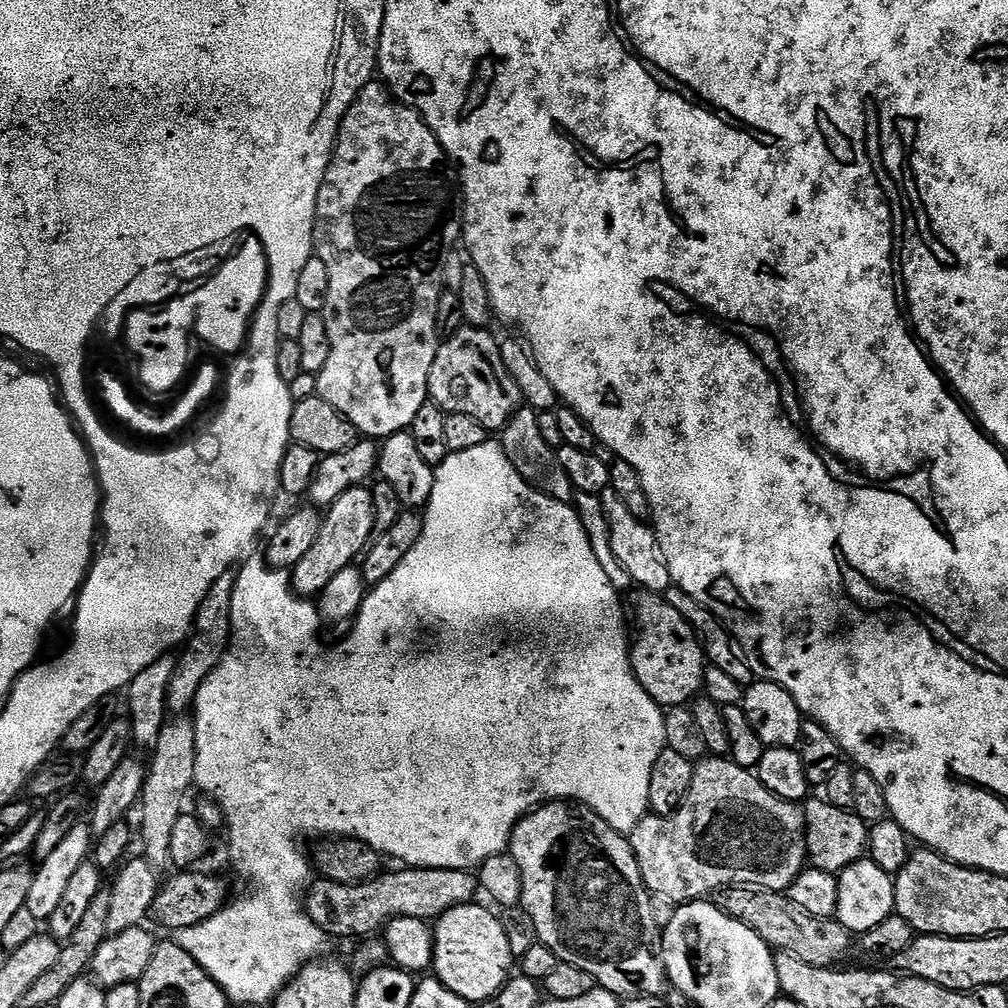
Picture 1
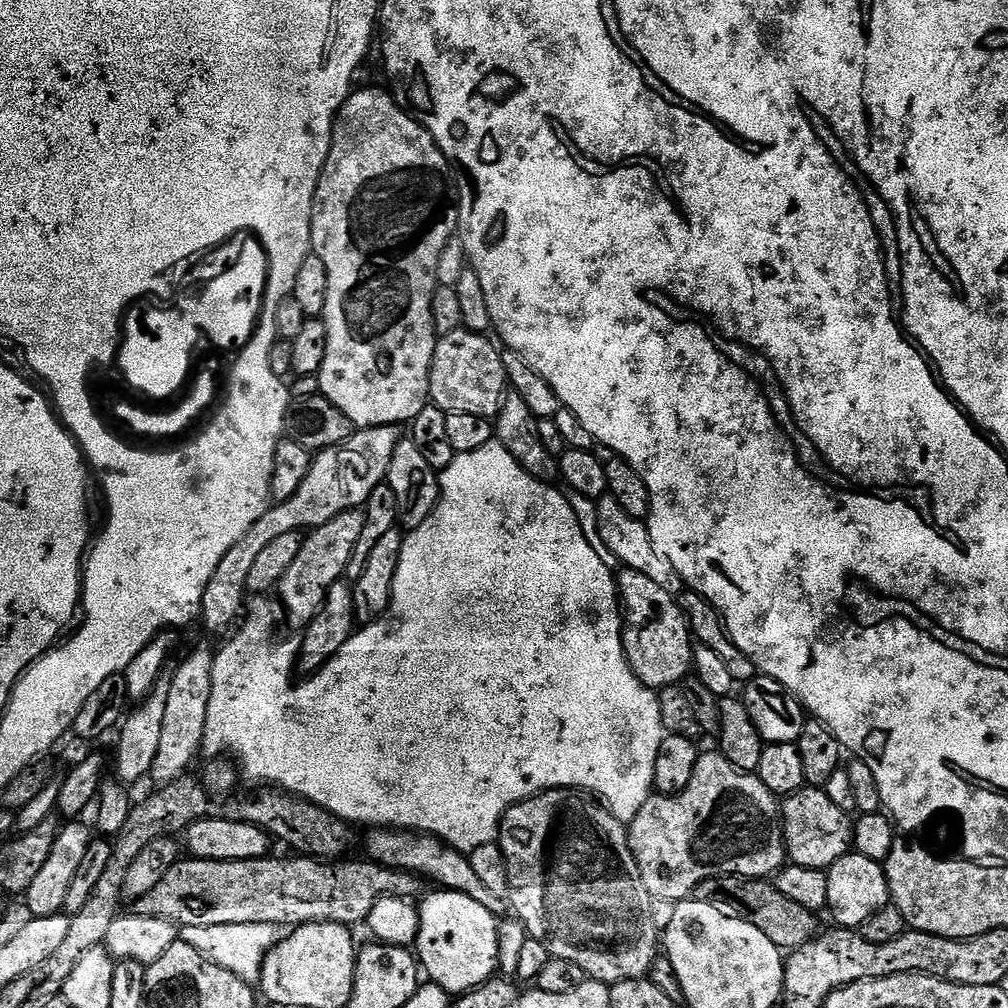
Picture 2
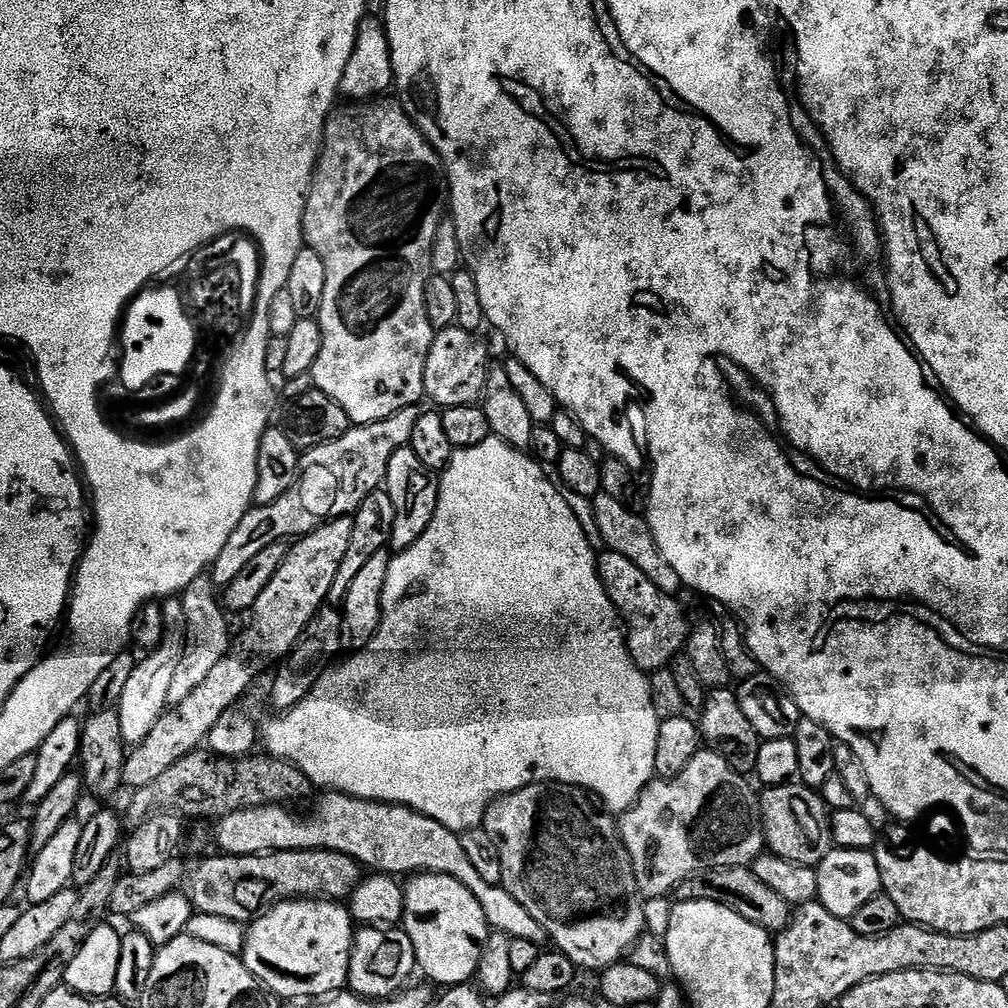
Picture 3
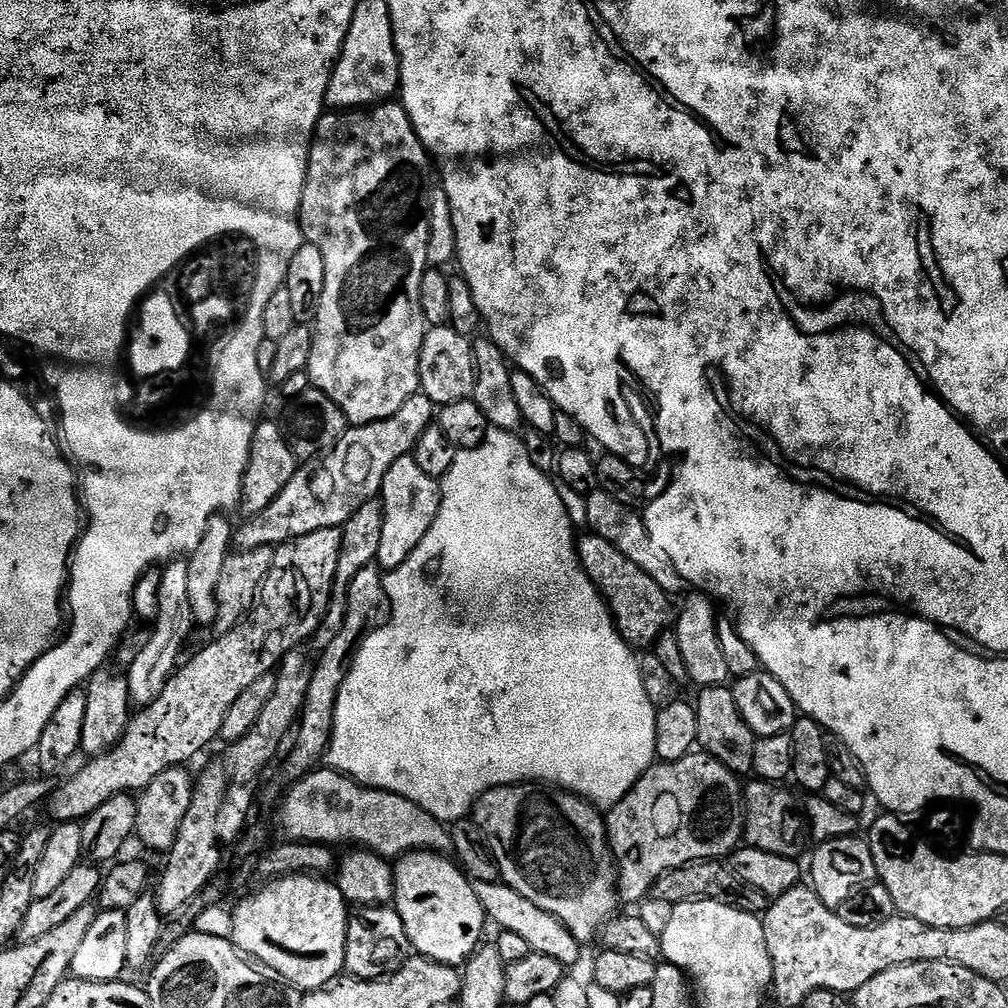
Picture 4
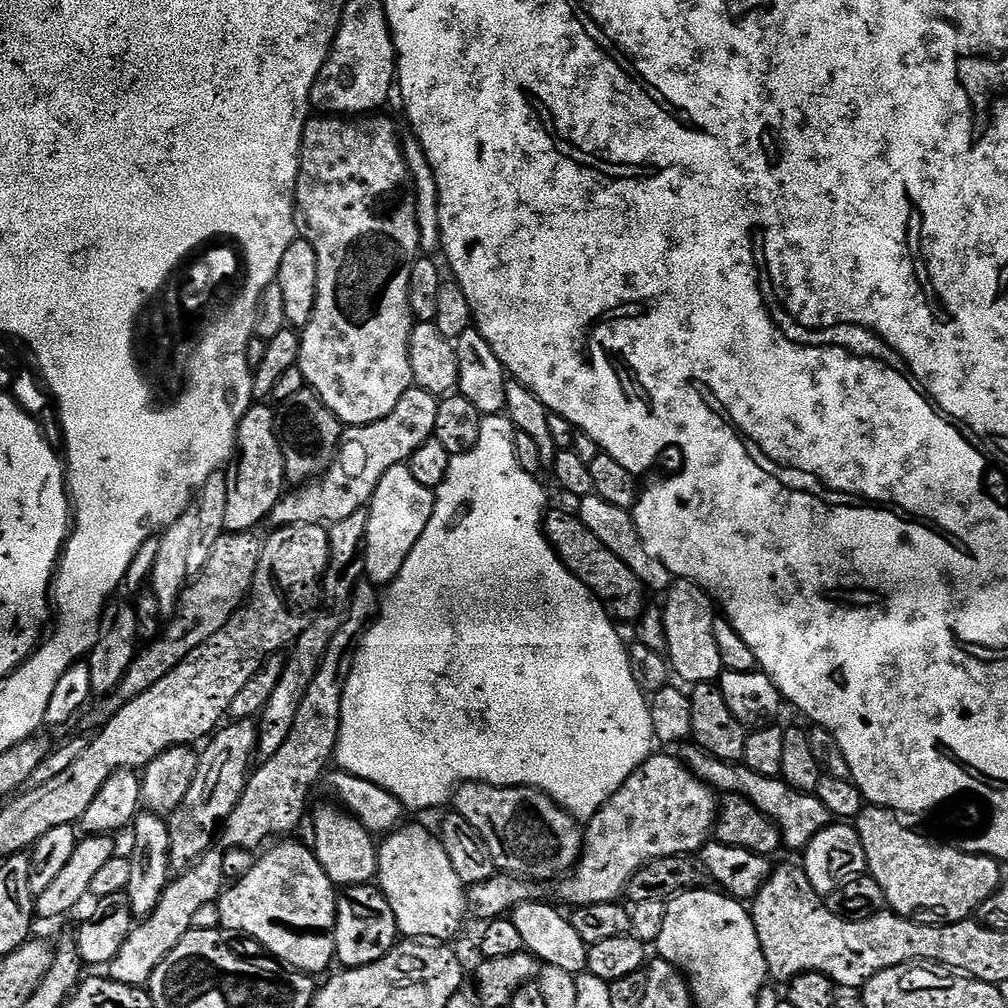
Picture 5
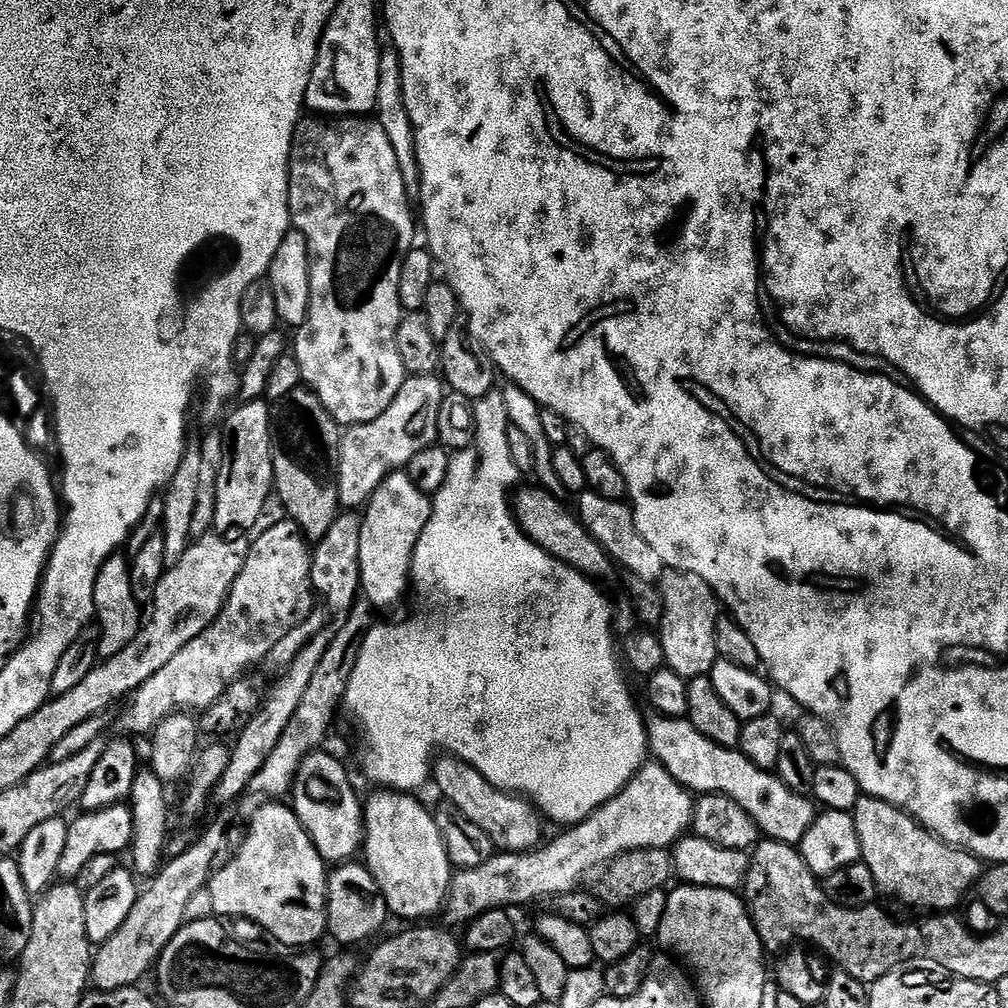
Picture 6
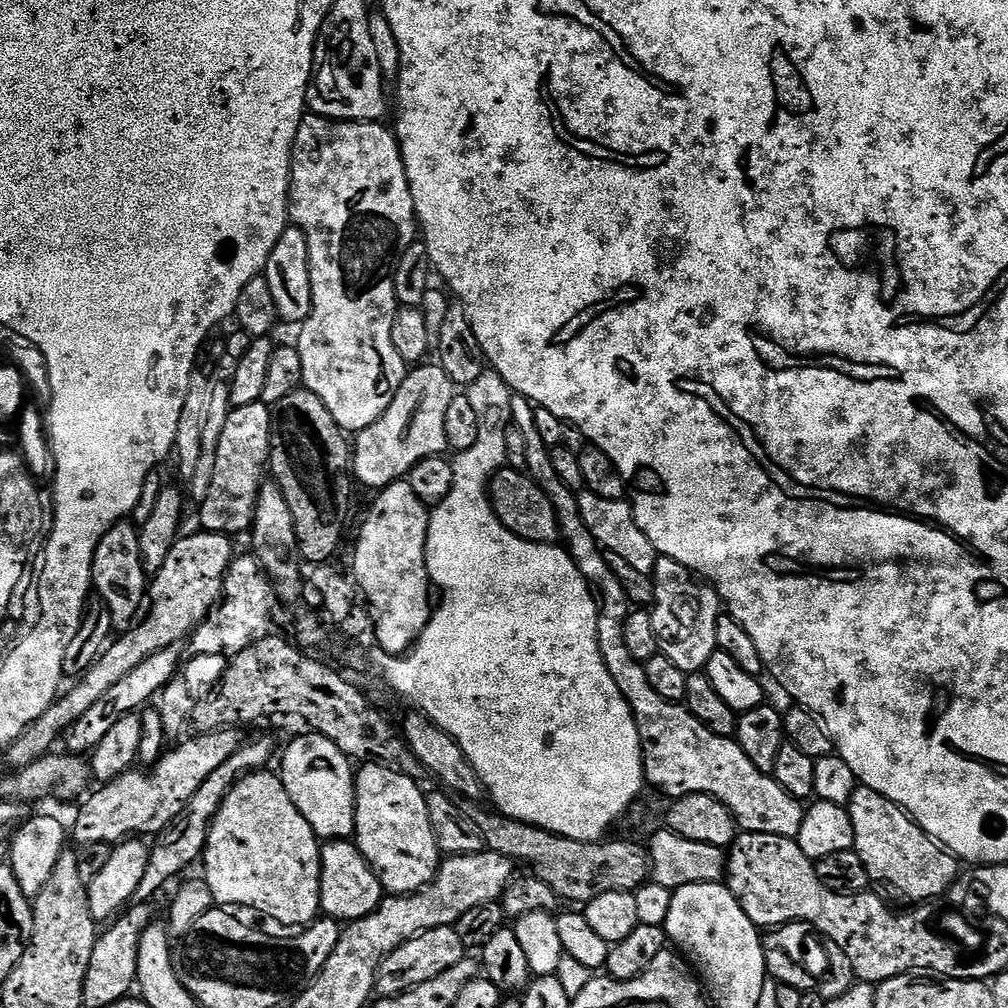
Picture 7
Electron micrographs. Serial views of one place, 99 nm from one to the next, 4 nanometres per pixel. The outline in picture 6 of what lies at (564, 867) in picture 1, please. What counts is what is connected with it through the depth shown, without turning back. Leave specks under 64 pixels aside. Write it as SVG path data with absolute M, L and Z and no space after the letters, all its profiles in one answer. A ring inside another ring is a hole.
M451 754L441 755L433 763L431 779L434 784L436 780L436 788L444 795L443 799L447 803L458 806L458 810L462 810L462 814L466 814L470 822L490 834L493 845L500 852L531 852L541 847L545 839L546 820L531 800L496 788L474 766Z

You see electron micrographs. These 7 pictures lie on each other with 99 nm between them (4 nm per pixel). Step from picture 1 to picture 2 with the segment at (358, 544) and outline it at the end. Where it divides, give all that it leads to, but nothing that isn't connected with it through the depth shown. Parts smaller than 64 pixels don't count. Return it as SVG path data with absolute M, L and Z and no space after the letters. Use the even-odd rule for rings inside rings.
M353 510L338 514L330 522L311 529L304 536L304 545L302 550L298 550L298 558L294 558L290 570L286 570L278 585L278 600L282 605L286 624L288 620L290 627L303 630L316 617L318 610L324 605L330 586L334 586L334 582L347 573L350 554L354 554L354 546L358 546L363 525L363 511Z

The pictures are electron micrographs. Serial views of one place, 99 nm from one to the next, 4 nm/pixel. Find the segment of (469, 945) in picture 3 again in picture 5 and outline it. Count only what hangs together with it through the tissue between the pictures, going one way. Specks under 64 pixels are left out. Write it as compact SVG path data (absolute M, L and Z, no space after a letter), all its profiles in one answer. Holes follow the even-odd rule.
M407 824L379 841L378 887L394 910L401 937L451 941L451 936L459 934L468 912L466 886L450 864L450 854L446 854L439 835L420 824Z

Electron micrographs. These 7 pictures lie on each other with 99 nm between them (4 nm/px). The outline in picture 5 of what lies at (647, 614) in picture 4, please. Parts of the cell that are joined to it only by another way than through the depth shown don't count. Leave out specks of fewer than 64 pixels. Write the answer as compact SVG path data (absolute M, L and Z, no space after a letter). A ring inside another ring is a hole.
M549 511L544 521L544 532L561 562L596 595L596 599L610 609L617 621L639 621L646 607L644 584L638 574L634 574L634 570L630 570L630 566L626 566L626 562L614 554L614 550L604 546L601 539L580 521L579 515Z

